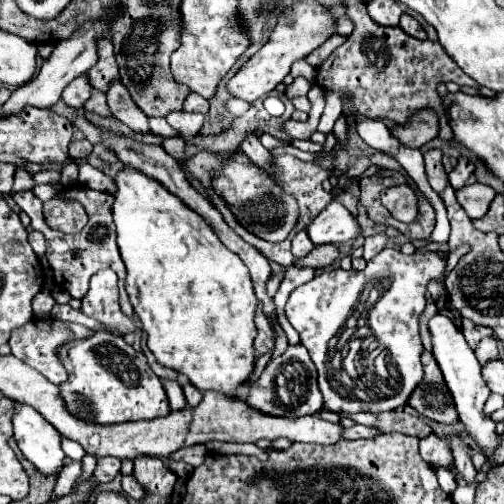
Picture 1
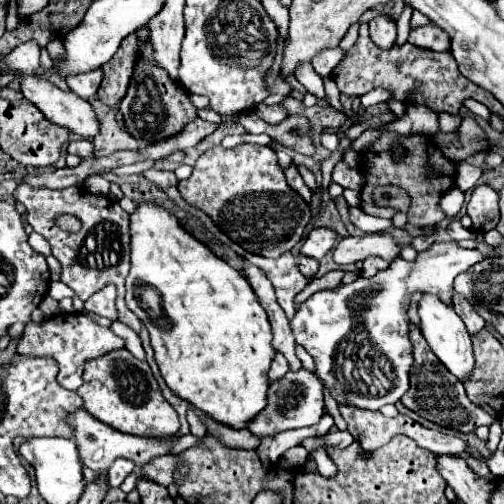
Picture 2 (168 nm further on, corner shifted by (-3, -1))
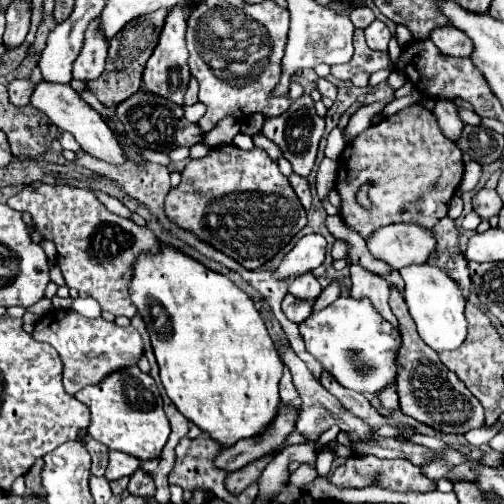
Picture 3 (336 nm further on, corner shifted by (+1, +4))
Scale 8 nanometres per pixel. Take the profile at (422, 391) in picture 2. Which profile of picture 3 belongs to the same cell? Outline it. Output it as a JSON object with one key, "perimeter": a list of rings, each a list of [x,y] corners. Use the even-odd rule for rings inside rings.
{"perimeter":[[[396,286],[390,288],[390,308],[400,322],[400,334],[402,334],[402,348],[396,358],[398,366],[396,386],[400,394],[402,412],[440,432],[466,434],[468,430],[486,426],[484,408],[478,402],[478,398],[472,396],[472,392],[464,386],[464,382],[458,380],[458,376],[438,360],[438,354],[432,348],[426,348],[426,344],[422,344],[418,332],[414,332],[414,320],[410,320],[402,294],[398,292]]]}

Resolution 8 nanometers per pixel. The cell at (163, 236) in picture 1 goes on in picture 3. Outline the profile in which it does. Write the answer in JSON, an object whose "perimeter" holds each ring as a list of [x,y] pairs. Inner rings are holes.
{"perimeter":[[[160,244],[160,248],[160,254],[144,252],[136,262],[130,294],[148,326],[152,348],[160,366],[160,378],[168,398],[192,424],[210,434],[210,438],[222,448],[230,448],[238,440],[264,434],[278,416],[278,384],[284,364],[258,310],[254,308],[254,302],[226,276],[204,268],[200,262],[174,248],[168,248],[166,244]],[[154,306],[164,310],[162,322],[160,318],[152,316]]]}

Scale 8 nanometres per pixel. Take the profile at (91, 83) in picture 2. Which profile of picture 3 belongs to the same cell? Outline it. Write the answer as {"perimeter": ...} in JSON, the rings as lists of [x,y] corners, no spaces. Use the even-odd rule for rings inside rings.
{"perimeter":[[[94,18],[86,28],[84,46],[80,56],[74,62],[74,78],[78,80],[94,80],[104,72],[104,62],[108,56],[110,42],[100,32],[100,18]]]}

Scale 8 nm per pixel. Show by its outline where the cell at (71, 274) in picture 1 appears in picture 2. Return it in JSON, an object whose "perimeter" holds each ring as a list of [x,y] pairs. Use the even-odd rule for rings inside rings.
{"perimeter":[[[20,183],[14,191],[14,199],[20,201],[28,211],[28,223],[36,233],[40,233],[52,247],[52,255],[62,265],[60,281],[66,283],[74,293],[86,301],[94,295],[102,285],[114,283],[117,288],[116,309],[118,319],[132,327],[136,333],[142,329],[142,321],[126,307],[125,279],[130,269],[130,233],[128,233],[128,213],[118,205],[118,201],[88,193],[84,187],[68,187],[68,189],[34,189],[30,185]],[[60,213],[72,213],[82,221],[82,229],[78,233],[60,231],[54,225],[54,217]]]}

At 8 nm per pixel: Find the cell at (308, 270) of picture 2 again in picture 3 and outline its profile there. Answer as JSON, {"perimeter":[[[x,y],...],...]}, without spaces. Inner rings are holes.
{"perimeter":[[[312,274],[300,276],[298,280],[292,280],[288,286],[288,294],[292,294],[298,300],[316,300],[320,296],[320,292],[322,292],[322,288]]]}

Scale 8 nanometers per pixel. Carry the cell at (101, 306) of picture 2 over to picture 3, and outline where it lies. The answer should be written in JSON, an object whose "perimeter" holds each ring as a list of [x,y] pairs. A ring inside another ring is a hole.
{"perimeter":[[[78,298],[72,302],[72,310],[82,314],[82,316],[88,316],[88,318],[98,318],[102,308],[96,304],[96,300],[90,300],[90,298]]]}

